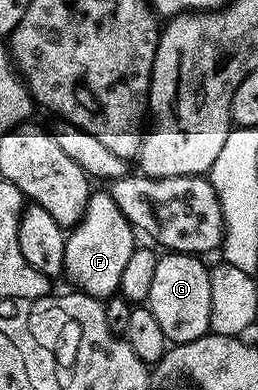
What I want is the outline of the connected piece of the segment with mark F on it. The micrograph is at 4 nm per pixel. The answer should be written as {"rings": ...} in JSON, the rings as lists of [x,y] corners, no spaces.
{"rings":[[[94,192],[88,197],[82,220],[67,231],[64,240],[63,277],[73,282],[75,289],[91,298],[107,300],[120,289],[122,272],[138,245],[138,234],[122,216],[118,204],[107,192]]]}

